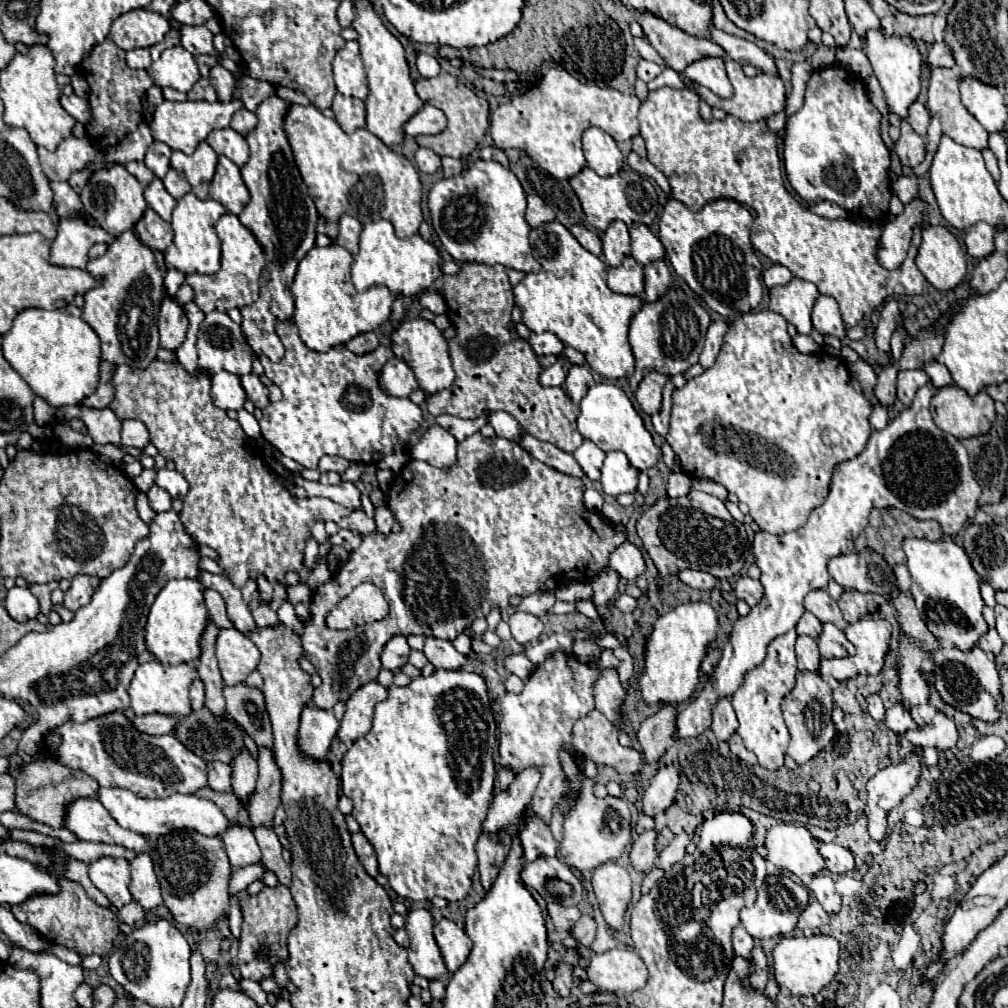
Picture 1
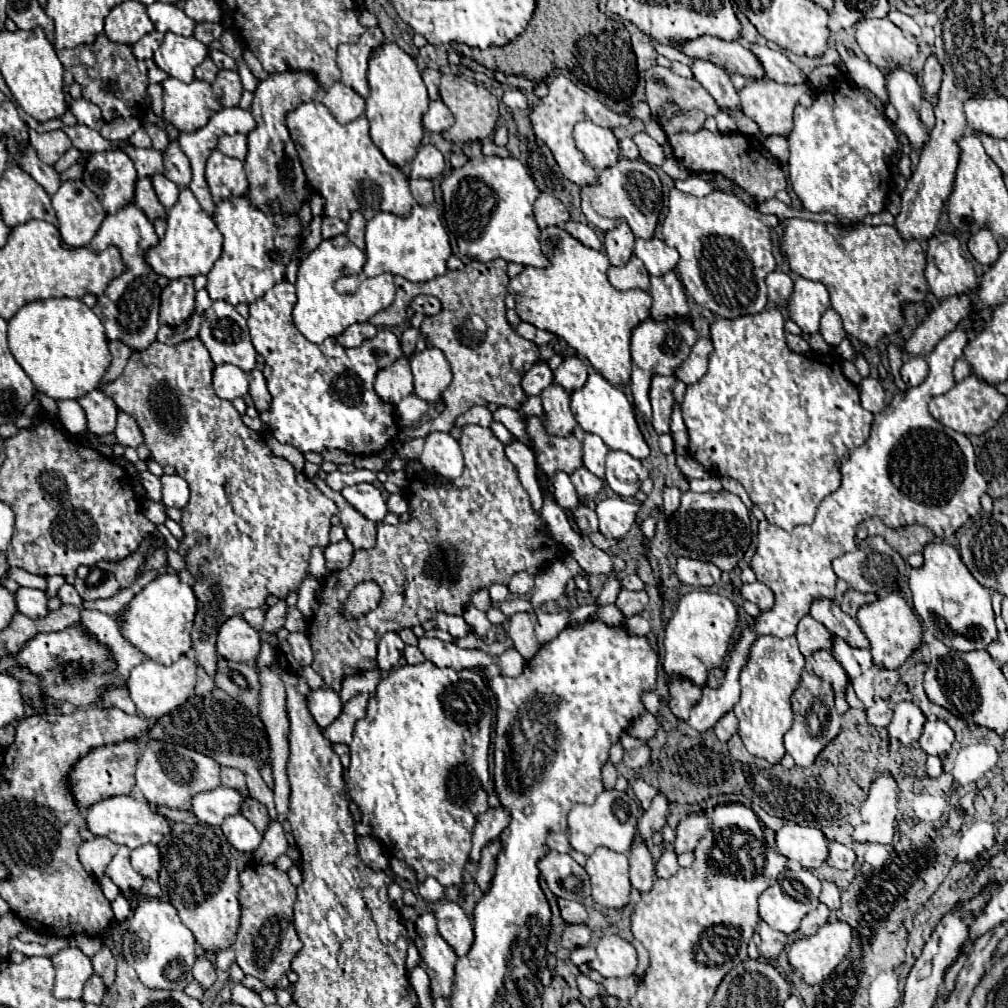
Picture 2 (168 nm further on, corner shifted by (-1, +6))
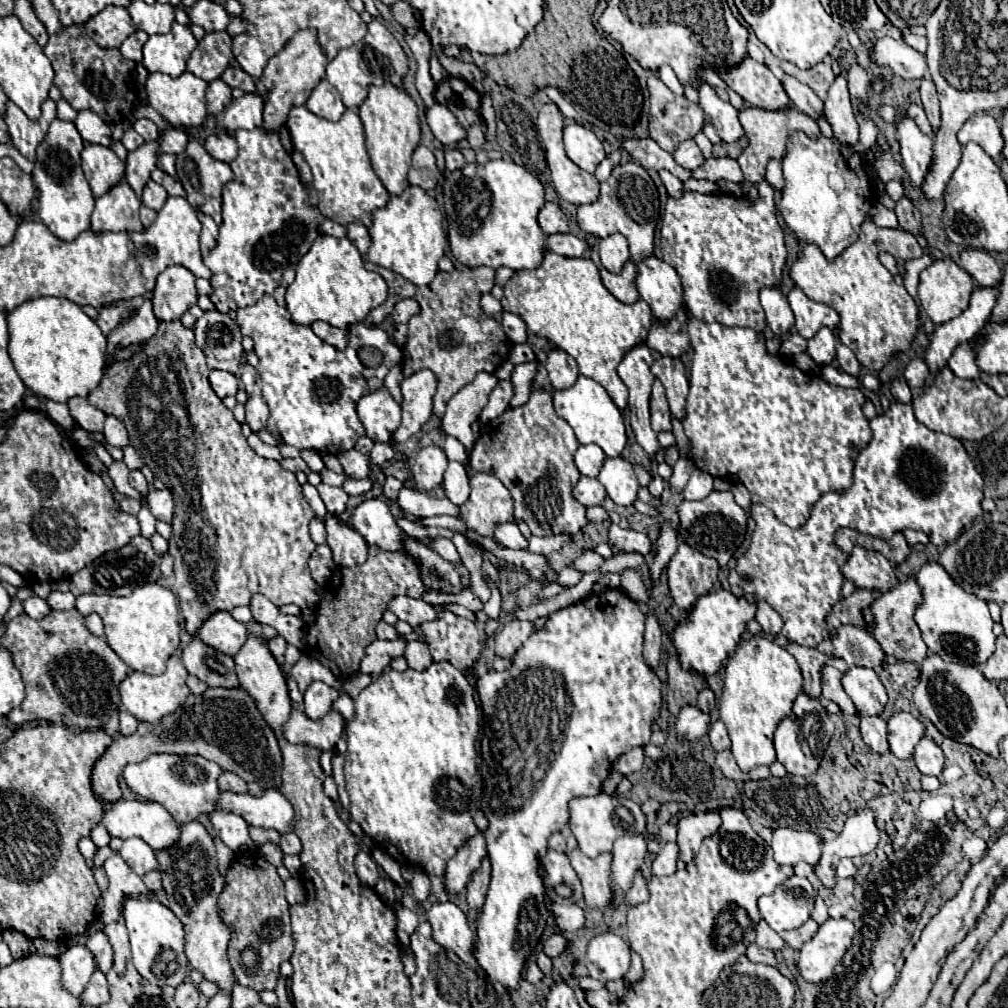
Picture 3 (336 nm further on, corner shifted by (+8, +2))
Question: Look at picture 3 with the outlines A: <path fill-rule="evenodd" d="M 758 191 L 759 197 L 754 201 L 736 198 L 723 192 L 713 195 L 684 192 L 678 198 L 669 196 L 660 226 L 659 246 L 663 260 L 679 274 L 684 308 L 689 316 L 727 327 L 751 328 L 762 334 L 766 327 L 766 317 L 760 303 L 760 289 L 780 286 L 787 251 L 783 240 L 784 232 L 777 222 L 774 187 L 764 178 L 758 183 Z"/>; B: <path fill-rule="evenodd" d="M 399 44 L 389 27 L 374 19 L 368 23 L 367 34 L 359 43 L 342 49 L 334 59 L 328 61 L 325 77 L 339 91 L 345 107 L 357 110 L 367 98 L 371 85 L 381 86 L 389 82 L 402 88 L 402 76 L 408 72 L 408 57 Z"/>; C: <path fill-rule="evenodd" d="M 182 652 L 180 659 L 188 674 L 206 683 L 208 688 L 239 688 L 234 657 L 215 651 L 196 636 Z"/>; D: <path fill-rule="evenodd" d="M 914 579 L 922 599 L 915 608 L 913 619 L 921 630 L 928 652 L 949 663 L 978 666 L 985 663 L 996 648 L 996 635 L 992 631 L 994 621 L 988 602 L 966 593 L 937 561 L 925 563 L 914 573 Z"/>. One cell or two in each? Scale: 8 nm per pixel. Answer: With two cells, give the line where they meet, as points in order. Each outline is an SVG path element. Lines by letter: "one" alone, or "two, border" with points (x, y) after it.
A: one
B: one
C: one
D: one

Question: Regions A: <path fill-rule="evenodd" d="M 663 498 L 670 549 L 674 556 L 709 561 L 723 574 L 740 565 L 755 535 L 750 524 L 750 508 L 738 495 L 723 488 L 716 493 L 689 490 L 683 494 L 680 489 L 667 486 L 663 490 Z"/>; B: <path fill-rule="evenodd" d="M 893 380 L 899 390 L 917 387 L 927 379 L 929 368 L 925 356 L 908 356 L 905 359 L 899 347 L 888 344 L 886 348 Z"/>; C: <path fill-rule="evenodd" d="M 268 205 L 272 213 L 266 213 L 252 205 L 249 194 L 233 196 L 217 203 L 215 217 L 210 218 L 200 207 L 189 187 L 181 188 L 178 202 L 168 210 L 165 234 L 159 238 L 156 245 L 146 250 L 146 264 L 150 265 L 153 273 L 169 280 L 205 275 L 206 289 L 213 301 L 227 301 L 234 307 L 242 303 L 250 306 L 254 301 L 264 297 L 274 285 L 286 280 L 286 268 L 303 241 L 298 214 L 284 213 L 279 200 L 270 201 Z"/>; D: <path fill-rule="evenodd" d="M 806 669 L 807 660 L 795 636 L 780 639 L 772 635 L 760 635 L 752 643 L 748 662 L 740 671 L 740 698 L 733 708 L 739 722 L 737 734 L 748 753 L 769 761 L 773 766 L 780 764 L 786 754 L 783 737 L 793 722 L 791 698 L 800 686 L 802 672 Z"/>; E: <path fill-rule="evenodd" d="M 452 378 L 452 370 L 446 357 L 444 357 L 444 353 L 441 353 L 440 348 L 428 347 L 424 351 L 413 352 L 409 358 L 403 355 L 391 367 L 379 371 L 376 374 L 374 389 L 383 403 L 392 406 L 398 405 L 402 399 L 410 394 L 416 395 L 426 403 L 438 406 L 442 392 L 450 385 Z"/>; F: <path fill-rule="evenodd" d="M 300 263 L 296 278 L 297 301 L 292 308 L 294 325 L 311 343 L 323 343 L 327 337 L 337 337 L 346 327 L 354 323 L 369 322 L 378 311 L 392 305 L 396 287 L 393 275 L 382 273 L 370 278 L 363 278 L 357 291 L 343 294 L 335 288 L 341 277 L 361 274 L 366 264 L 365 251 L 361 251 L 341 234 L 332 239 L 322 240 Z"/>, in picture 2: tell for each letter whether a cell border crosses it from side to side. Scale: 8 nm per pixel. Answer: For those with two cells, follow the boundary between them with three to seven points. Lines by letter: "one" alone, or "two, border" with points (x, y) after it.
A: two, border (683, 494), (680, 497), (679, 506), (667, 518)
B: two, border (904, 358), (900, 366), (900, 377), (909, 385)
C: two, border (213, 218), (222, 237), (222, 245), (220, 254), (213, 262), (207, 275)
D: one
E: two, border (408, 358), (412, 375), (413, 393)
F: one

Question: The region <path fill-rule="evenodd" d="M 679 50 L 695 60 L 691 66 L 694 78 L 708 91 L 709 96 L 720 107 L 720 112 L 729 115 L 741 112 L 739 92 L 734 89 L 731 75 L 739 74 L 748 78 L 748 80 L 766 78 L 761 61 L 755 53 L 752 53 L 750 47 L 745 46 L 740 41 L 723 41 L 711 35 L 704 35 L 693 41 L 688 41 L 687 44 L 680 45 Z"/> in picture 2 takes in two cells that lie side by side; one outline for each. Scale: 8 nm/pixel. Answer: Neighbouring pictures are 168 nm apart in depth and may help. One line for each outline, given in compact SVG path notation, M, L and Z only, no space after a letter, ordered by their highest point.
M704 35L680 45L679 50L694 60L711 61L720 69L724 69L728 75L739 74L748 80L766 78L761 61L752 53L750 47L740 41L723 41L711 35Z
M697 59L691 66L691 70L696 81L702 84L712 100L720 107L720 112L729 115L741 112L739 92L734 89L731 75L728 75L724 69L720 69L711 61Z

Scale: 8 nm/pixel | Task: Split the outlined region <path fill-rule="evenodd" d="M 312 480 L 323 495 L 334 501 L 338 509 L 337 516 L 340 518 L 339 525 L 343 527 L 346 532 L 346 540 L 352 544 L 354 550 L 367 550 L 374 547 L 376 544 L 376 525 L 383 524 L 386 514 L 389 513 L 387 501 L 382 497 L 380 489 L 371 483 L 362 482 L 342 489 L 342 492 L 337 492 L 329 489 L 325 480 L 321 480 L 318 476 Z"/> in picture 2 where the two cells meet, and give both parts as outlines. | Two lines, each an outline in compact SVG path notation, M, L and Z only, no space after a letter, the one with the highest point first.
M315 476L312 480L323 495L334 501L338 509L337 516L340 518L339 525L343 527L346 532L346 540L352 544L354 550L367 550L374 547L377 523L366 519L364 515L356 511L348 501L344 500L341 492L329 489L325 480L321 480L318 476Z
M368 482L357 483L342 489L341 495L356 511L366 519L383 524L386 514L389 513L387 501L382 497L380 489Z

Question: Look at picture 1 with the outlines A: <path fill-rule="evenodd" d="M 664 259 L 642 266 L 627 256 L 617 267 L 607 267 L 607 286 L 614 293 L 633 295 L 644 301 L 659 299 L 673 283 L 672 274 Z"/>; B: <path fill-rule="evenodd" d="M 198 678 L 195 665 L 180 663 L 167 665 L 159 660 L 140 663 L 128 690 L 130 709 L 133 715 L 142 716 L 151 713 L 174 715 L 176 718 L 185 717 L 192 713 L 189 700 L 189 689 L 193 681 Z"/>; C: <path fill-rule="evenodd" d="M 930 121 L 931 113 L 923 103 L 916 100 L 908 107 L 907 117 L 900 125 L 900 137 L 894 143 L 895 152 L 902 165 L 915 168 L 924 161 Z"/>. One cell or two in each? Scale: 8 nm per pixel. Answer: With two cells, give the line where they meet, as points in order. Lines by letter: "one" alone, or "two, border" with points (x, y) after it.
A: two, border (644, 266), (643, 282), (643, 297)
B: one
C: two, border (905, 120), (917, 133), (925, 138)

